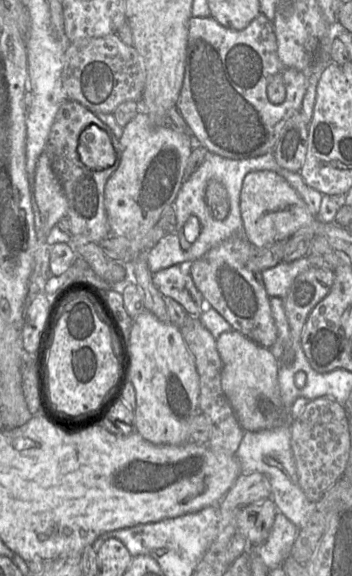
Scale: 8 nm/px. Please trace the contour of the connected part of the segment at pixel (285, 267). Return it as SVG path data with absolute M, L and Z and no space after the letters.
M306 256L293 262L280 262L278 265L262 271L262 279L266 292L271 297L283 299L294 279L310 267Z

